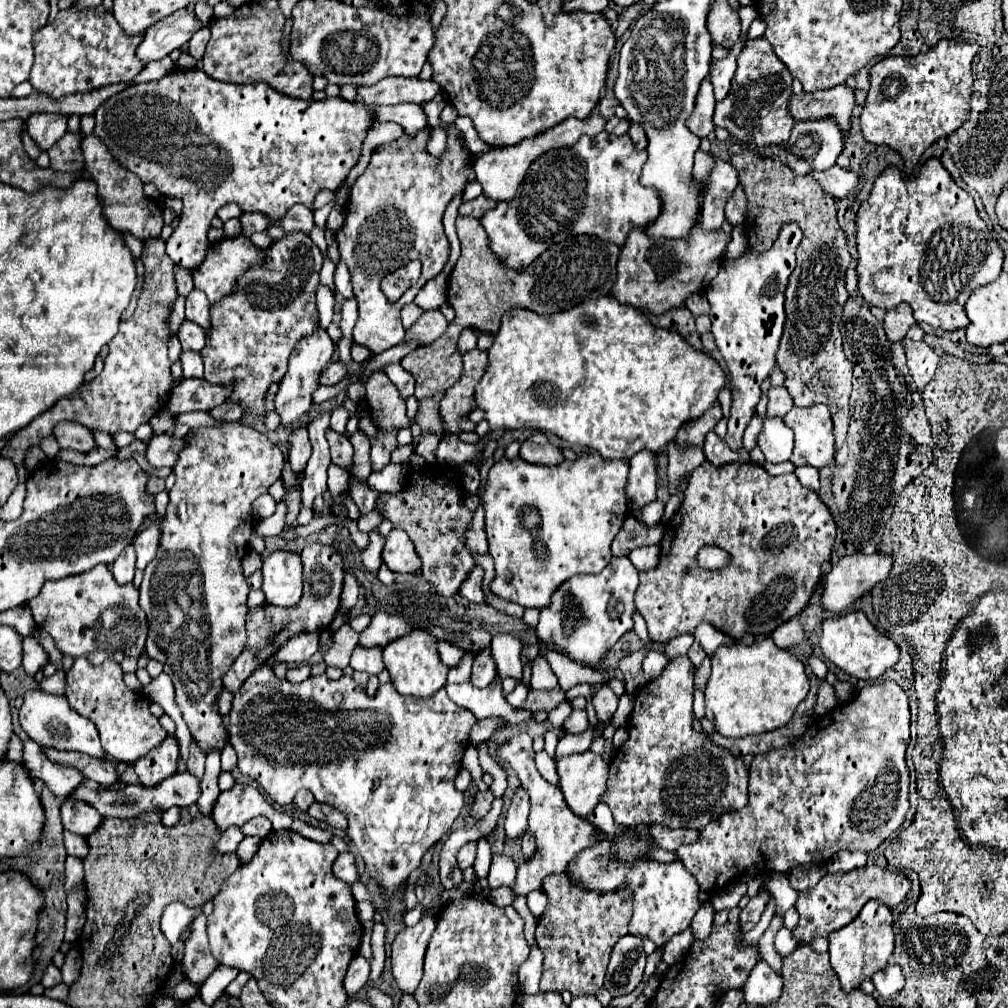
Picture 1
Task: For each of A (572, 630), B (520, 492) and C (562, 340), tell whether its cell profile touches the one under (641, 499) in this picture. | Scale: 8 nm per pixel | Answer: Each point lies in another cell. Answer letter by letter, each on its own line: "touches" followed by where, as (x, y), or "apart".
A: apart
B: touches (626, 486)
C: touches (641, 451)

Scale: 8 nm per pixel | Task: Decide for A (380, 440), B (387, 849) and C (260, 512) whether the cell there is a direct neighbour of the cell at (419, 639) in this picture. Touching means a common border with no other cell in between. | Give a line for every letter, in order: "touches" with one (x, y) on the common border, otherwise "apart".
A: apart
B: touches (411, 695)
C: apart

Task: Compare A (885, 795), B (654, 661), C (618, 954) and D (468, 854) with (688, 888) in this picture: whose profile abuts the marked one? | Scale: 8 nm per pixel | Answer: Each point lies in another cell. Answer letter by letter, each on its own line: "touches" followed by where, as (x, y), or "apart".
A: touches (691, 873)
B: apart
C: touches (635, 934)
D: apart

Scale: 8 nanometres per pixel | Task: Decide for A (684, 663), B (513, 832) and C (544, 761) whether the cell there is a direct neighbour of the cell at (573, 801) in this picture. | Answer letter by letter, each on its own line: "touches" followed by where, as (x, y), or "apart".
A: touches (606, 782)
B: apart
C: touches (557, 773)

